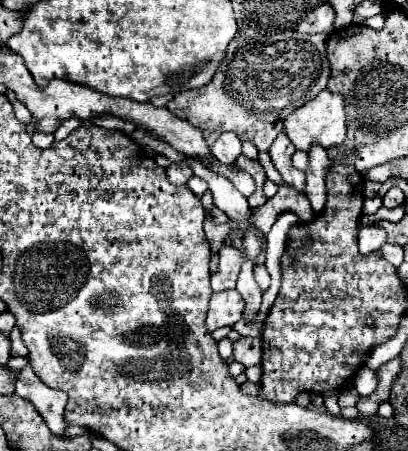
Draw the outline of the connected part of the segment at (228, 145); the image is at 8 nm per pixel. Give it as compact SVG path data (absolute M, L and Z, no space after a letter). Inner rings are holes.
M224 132L224 134L218 136L218 140L216 140L214 146L210 148L210 152L214 154L214 158L216 158L220 164L232 166L232 164L238 160L238 156L242 154L242 150L240 150L240 140L238 140L238 136L232 134L232 132Z

